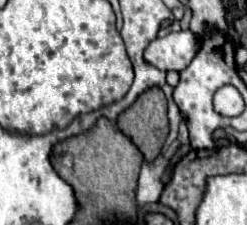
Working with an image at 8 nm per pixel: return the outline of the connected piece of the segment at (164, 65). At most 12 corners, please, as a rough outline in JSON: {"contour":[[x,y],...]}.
{"contour":[[191,31],[157,37],[145,59],[183,71],[199,51]]}

